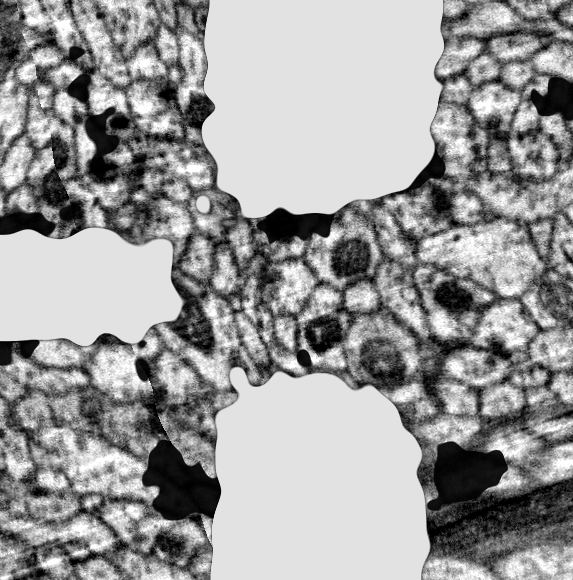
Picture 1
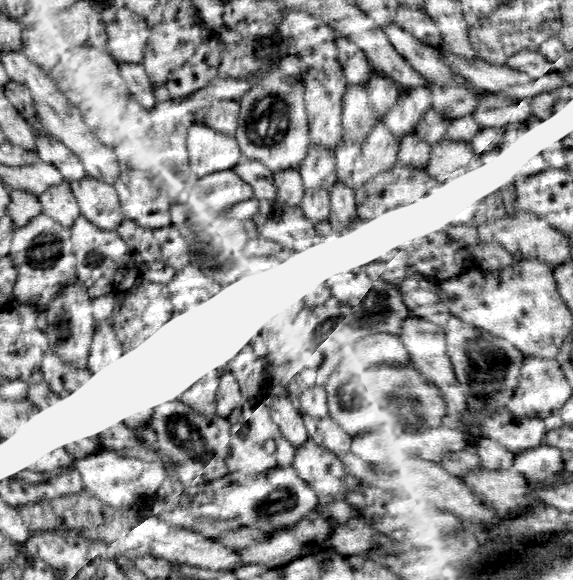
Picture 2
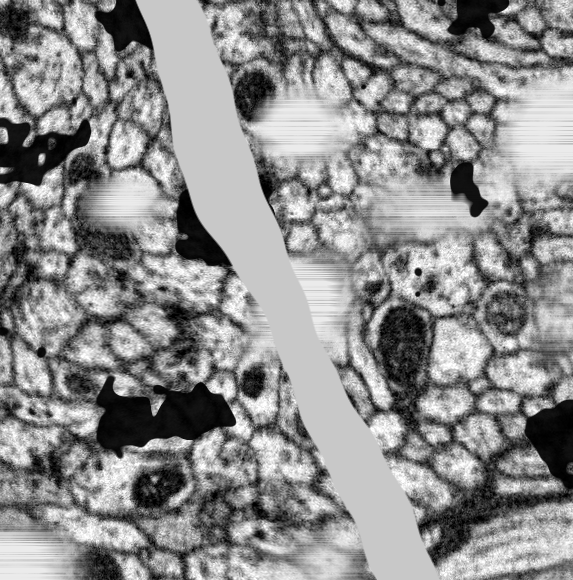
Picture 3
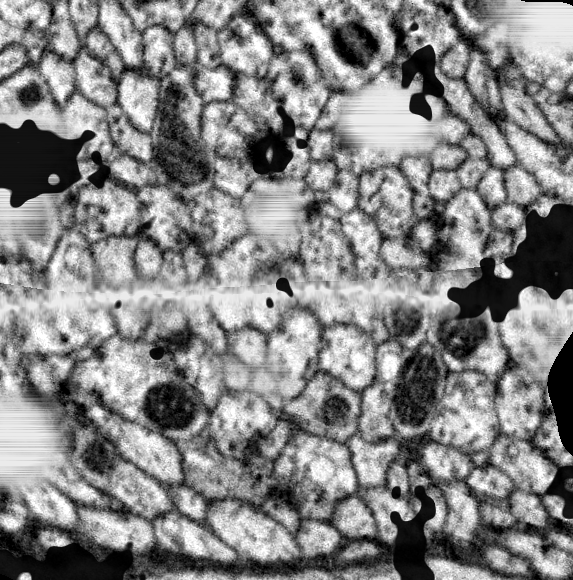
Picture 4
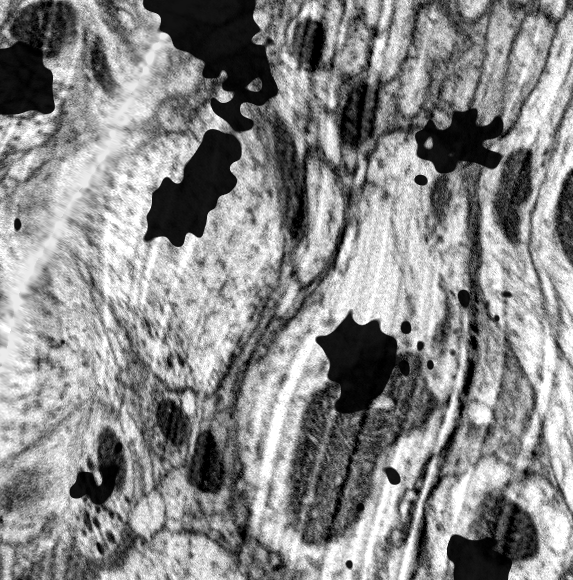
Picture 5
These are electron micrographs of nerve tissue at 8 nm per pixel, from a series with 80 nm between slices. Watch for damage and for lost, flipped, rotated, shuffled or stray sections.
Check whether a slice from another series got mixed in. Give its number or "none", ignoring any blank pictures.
5

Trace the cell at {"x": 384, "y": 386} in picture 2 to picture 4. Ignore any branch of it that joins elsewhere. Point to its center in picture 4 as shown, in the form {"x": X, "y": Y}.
{"x": 326, "y": 408}

